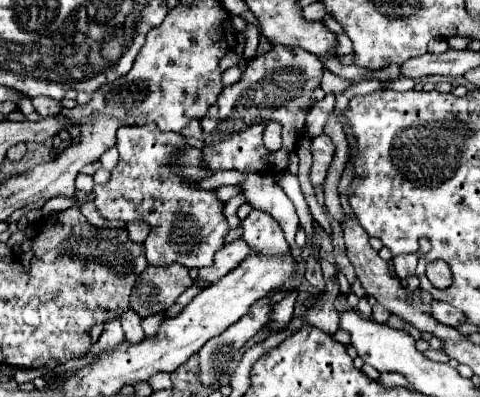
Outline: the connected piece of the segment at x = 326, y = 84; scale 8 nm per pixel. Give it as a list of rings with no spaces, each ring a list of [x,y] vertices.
[[[328,69],[324,71],[324,77],[322,77],[322,89],[324,89],[324,93],[338,95],[338,93],[342,93],[346,87],[350,87],[350,85],[352,85],[350,81],[346,81],[346,79],[330,73]]]

